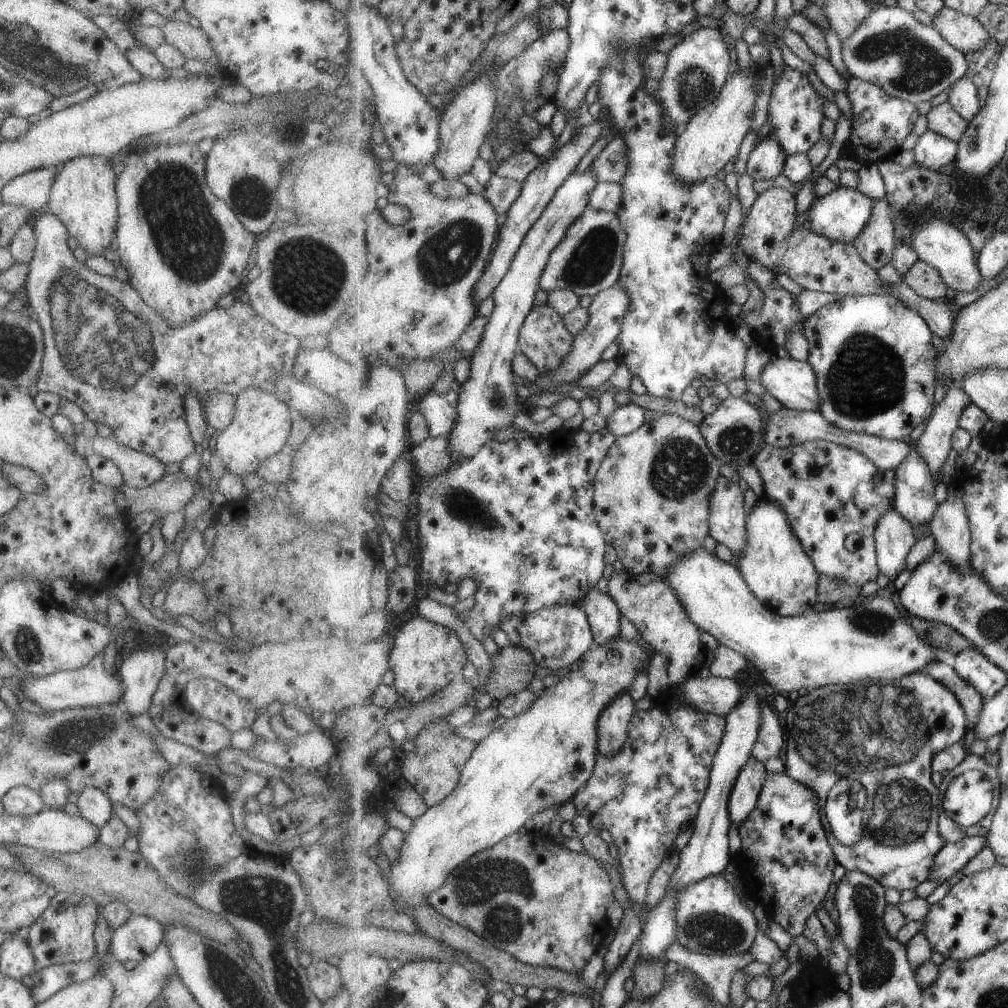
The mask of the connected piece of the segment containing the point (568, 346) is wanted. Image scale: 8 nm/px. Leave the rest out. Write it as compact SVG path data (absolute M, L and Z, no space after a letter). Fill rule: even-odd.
M545 303L533 308L533 310L529 313L528 318L525 319L523 328L521 328L520 332L519 351L525 353L527 358L529 358L529 360L531 360L531 362L539 368L540 374L547 374L547 372L557 370L557 368L563 364L563 360L567 358L567 354L573 350L574 339L575 335L567 328L564 317L561 316L559 312L551 306L551 304Z

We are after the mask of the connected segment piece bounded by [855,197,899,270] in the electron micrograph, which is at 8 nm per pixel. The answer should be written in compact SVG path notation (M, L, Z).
M885 197L873 200L873 214L867 227L855 240L855 246L875 270L892 262L899 240L895 238L892 208Z

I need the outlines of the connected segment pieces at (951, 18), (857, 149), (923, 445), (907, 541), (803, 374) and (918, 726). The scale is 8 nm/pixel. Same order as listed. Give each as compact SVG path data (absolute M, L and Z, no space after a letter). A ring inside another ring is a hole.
M947 6L933 17L932 25L945 37L945 40L966 55L983 50L994 40L991 32L979 22L977 17Z
M852 77L846 85L853 111L847 153L859 160L863 157L863 160L869 161L871 152L875 152L876 164L893 158L897 151L902 150L903 140L913 132L913 126L919 118L919 108L916 104L892 97L881 86L862 78Z
M962 387L949 388L945 392L946 395L936 405L920 439L914 443L937 482L941 479L940 468L953 449L952 438L960 427L961 414L972 403L972 398Z
M895 508L877 522L876 549L882 574L895 578L907 566L907 556L917 544L914 526Z
M773 356L761 376L760 384L782 406L791 410L819 411L821 394L817 372L809 361Z
M919 672L903 676L903 680L897 680L895 684L897 686L889 682L883 684L861 682L853 684L853 688L849 688L848 684L829 685L816 688L807 696L801 696L799 702L795 702L793 706L789 704L784 725L787 732L787 752L783 772L817 792L821 808L819 812L823 820L821 824L827 832L831 848L836 852L838 864L846 871L861 870L873 876L886 889L895 888L903 892L903 890L915 890L921 882L931 878L937 854L941 852L941 848L945 848L946 842L940 832L940 816L945 812L944 794L940 792L940 787L933 784L931 778L933 759L945 748L963 740L970 725L967 712L961 706L961 700L957 700L957 694L945 684L941 684L937 678ZM853 772L863 772L861 780L867 792L867 806L865 806L867 834L855 846L845 846L839 842L830 828L826 818L825 801L833 786L841 780L841 776L854 778L856 776Z

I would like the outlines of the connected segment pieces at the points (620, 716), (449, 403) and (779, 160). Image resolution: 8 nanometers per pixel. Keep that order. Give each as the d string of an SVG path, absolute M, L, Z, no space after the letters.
M629 693L620 694L609 704L609 708L605 708L597 728L599 753L613 758L623 750L629 740L629 724L633 722L635 711L635 700Z
M451 387L445 394L430 391L419 402L419 410L427 418L431 437L449 436L457 424L457 402L460 392Z
M771 133L763 137L750 152L747 173L754 180L775 178L785 170L788 154Z

